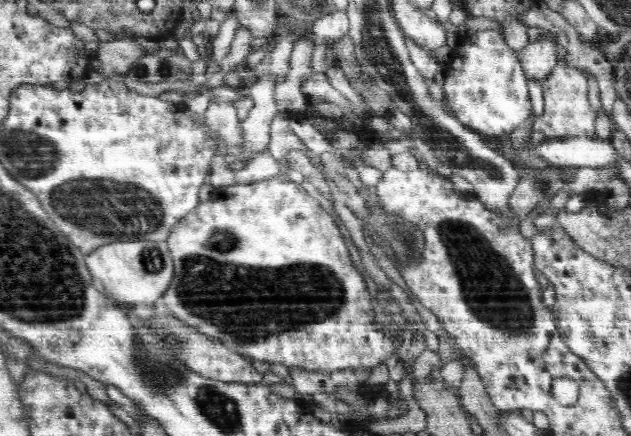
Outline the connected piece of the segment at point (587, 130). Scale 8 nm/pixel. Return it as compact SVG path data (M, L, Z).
M558 63L541 84L545 108L543 114L533 123L532 131L542 132L546 141L567 137L597 138L594 127L597 114L589 104L587 74L585 72L570 64Z

